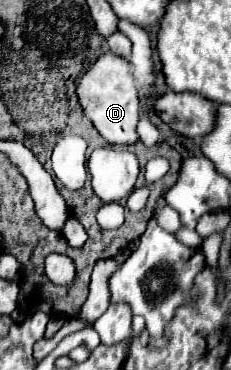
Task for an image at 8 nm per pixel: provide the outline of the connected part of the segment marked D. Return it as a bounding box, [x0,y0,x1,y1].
[76,53,140,145]

